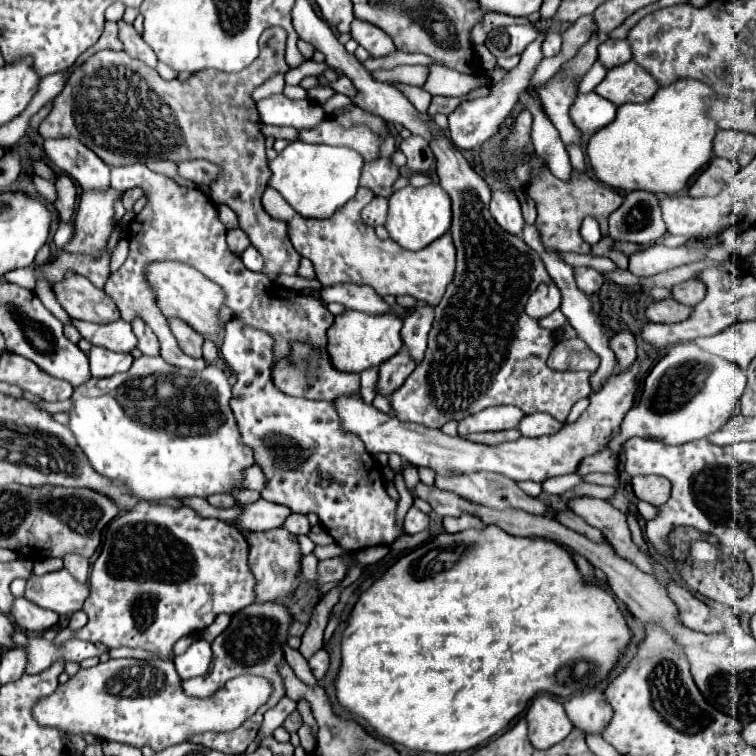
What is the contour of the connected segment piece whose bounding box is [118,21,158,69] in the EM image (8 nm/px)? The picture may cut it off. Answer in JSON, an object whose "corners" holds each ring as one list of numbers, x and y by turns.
{"corners":[[118,21,120,25,120,39,124,43,124,51,134,57,134,59,140,59,142,63,150,65,152,69,156,69,158,61,156,61,156,55,152,53,152,49,144,43,142,35,132,27,132,25,126,25,124,21]]}

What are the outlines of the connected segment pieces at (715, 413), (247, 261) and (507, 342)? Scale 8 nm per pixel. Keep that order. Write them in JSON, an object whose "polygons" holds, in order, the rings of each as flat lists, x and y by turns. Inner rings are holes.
{"polygons":[[[678,343,654,365,644,381,638,405,626,413,620,433,610,439,608,447,614,453,620,453,630,437,658,439,668,445,684,445,688,441,704,439,730,419,744,389,746,375,736,363,708,355,694,343]],[[248,247,242,255,240,255,240,259,244,261,244,265,250,269,250,271,256,271,256,273,260,273,262,269,264,269,264,257,258,253,258,249,256,247]],[[438,137,430,143,436,159,438,159,438,177,440,185,452,199,452,237,456,245,456,275,452,283,446,287,442,301,436,305,434,325,428,337,428,349,412,371,412,375,404,381,400,389,390,395,390,407,394,417,404,423,420,423,432,429,440,429,448,421,460,421,466,415,478,413,492,405,514,405,522,409,526,415,530,413,550,413,556,421,566,423,572,405,578,399,588,397,590,391,590,373,588,371,552,371,546,365,550,351,554,349,552,331,542,329,538,319,530,317,524,311,524,305,532,291,540,283,548,283,548,271,544,271,544,263,534,251,518,237,506,233,490,215,490,185,480,177,468,159,450,143,450,139]]]}

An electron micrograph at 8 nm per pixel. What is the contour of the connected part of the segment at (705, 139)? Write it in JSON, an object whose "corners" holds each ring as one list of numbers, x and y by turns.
{"corners":[[685,78,660,87,646,103,620,105,616,119,588,141,586,153,596,177,624,191,646,189,668,195,682,191,688,179,712,159,712,141,718,133,718,123,708,115,708,99,724,101,708,85]]}

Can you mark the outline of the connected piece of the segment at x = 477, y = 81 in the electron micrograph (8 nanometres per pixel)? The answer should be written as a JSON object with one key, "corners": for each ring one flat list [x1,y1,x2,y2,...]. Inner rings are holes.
{"corners":[[432,65,430,67,430,75,428,75,428,81,422,85,428,93,432,96,453,96,459,97,470,93,472,89,476,87,490,87,494,83,498,83,500,79,506,77,508,71,502,71,502,69,492,69,488,71,488,75,464,75,464,73,458,73,450,67,436,67]]}

